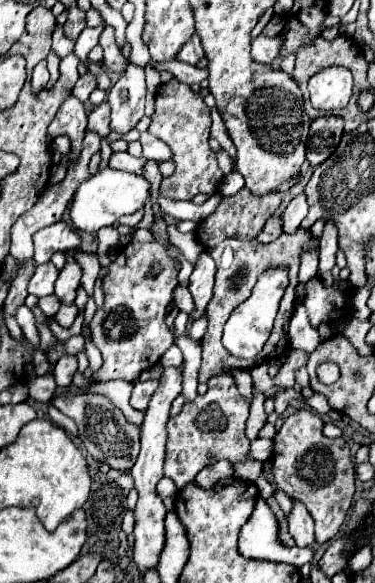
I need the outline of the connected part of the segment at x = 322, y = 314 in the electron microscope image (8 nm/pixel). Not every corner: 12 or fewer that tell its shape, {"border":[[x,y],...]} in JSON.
{"border":[[318,275],[306,281],[312,327],[334,323],[348,311],[346,293],[326,287]]}

